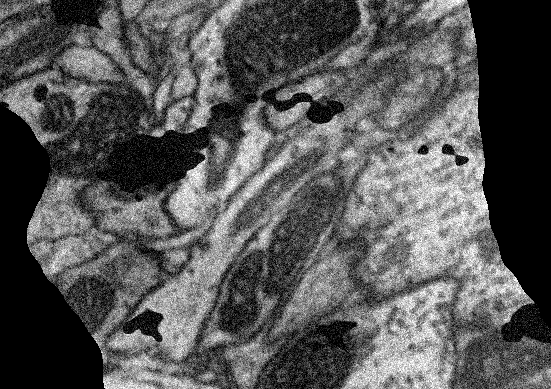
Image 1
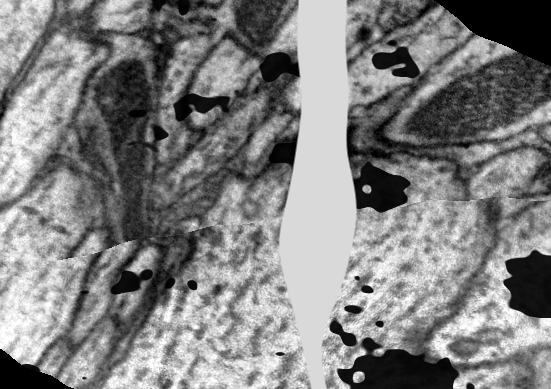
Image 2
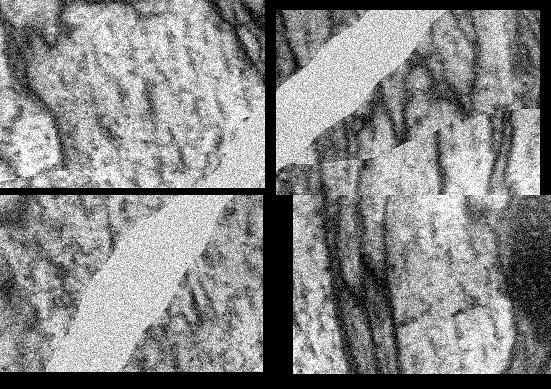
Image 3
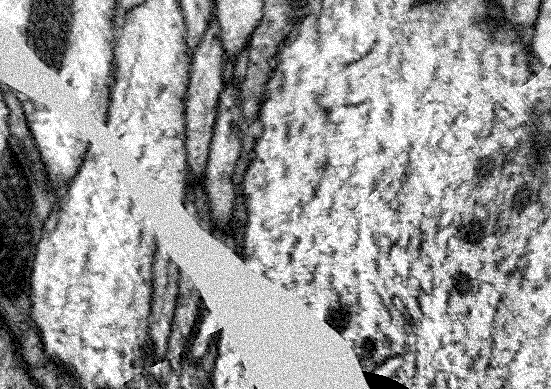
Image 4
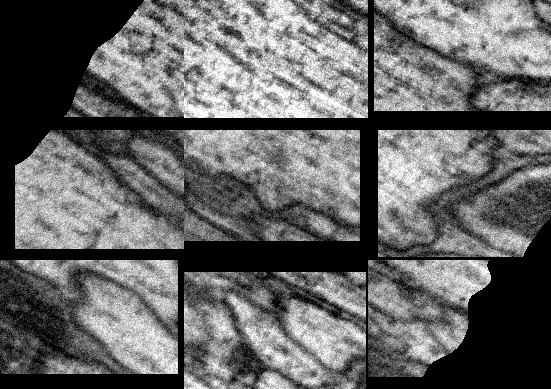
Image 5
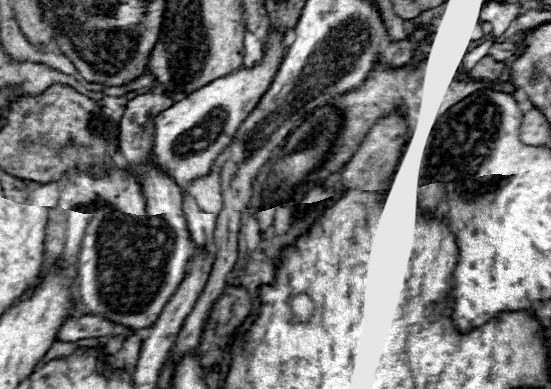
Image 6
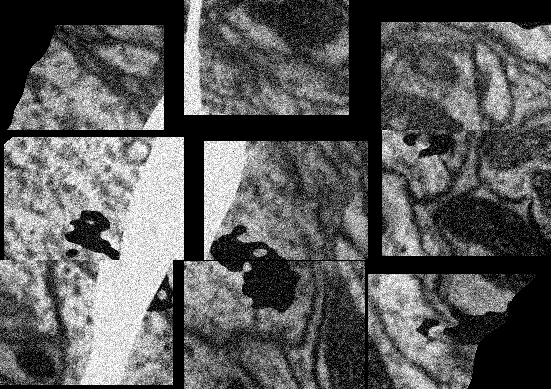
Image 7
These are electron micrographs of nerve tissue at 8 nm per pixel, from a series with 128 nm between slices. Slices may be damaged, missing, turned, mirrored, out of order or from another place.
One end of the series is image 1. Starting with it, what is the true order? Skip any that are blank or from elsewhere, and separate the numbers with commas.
1, 6, 7, 2, 5, 3, 4

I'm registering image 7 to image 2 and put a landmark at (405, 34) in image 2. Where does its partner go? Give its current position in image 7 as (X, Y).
(463, 349)

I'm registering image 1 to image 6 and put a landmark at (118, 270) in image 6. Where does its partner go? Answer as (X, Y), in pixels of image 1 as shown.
(298, 11)

